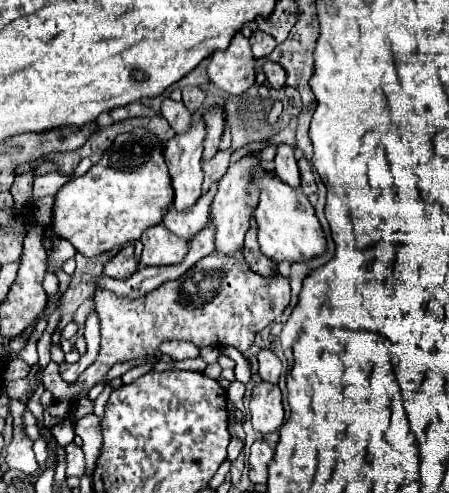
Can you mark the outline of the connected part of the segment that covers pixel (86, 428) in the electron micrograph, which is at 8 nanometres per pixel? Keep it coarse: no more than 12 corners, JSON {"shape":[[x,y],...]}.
{"shape":[[88,414],[76,420],[82,438],[86,476],[94,472],[102,446],[100,418]]}

